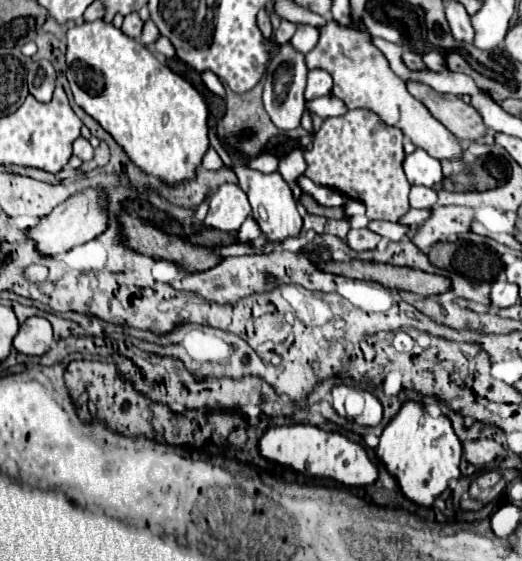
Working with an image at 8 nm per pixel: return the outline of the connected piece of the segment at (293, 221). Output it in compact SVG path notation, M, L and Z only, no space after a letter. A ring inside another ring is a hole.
M236 161L234 169L232 169L238 179L240 179L240 189L248 195L248 201L252 205L252 217L256 219L258 227L262 229L266 241L270 243L282 243L284 239L288 237L296 237L302 229L302 217L298 213L298 207L296 207L296 201L292 197L292 189L290 185L282 179L280 173L260 173L260 171L254 171L254 169L248 169L244 165L244 161Z

